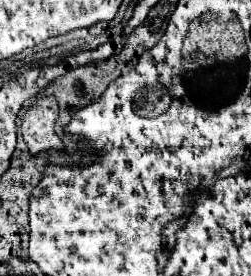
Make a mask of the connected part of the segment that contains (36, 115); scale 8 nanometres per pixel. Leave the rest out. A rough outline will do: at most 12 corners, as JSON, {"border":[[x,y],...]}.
{"border":[[39,96],[23,110],[21,134],[29,154],[65,146],[55,132],[59,104]]}

